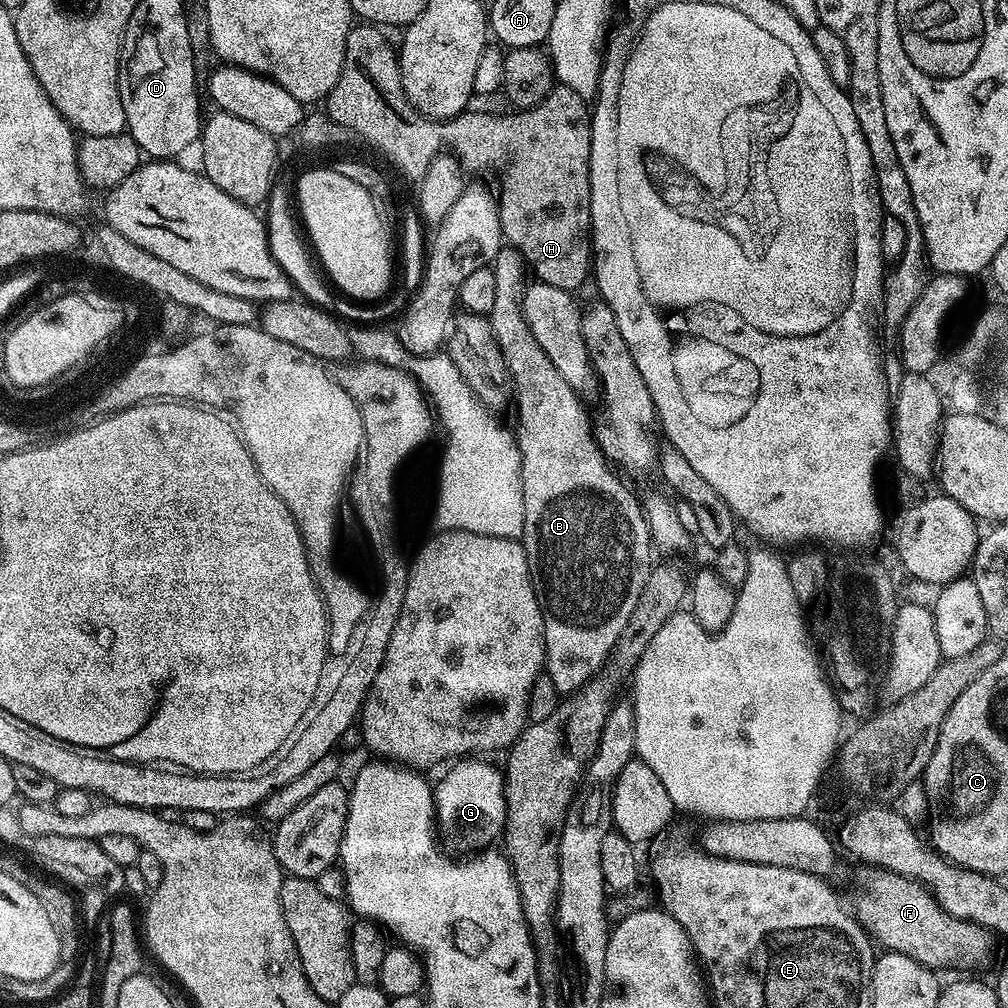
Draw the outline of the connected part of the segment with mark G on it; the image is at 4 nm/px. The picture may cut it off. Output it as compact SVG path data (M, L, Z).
M460 758L451 765L452 769L445 774L440 780L440 785L437 783L434 788L434 824L438 829L439 835L442 837L444 835L444 840L453 848L456 852L474 852L470 854L480 854L483 848L488 848L492 843L499 841L501 839L502 833L504 831L504 819L506 818L506 798L504 797L504 777L502 775L501 769L499 767L495 768L492 764L487 764L487 759L484 758Z

